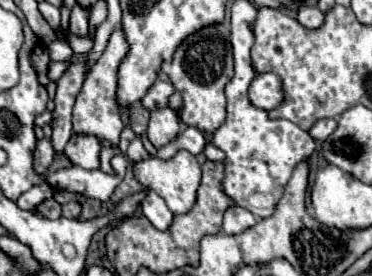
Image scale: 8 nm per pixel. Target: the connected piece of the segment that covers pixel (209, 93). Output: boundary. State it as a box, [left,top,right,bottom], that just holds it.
[162,24,234,132]

